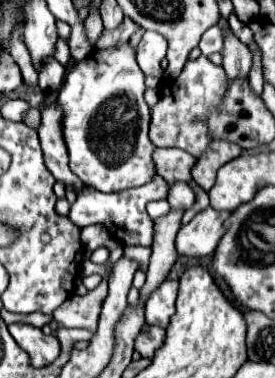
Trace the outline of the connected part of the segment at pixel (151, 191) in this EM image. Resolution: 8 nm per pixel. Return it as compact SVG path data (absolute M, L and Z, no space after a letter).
M161 175L153 177L153 181L137 187L137 189L125 189L121 193L101 193L97 189L85 185L85 189L81 189L81 193L77 193L77 201L71 205L69 219L79 227L85 227L91 223L103 223L109 229L109 233L123 245L149 247L153 241L153 219L147 215L145 205L149 201L167 199L167 193L169 193L169 185Z

